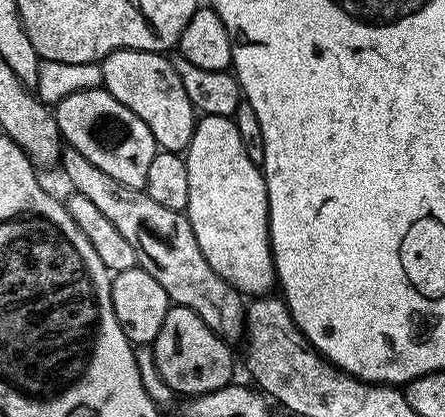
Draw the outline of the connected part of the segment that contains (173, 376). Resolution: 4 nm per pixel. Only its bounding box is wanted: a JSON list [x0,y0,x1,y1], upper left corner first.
[152,304,235,399]

